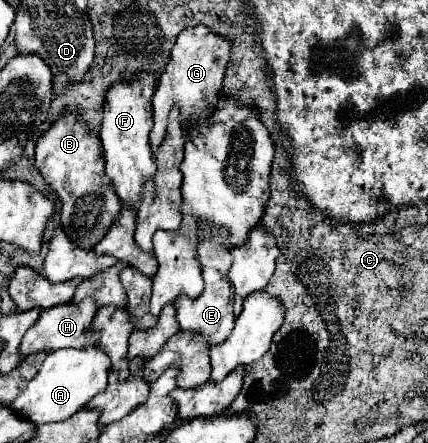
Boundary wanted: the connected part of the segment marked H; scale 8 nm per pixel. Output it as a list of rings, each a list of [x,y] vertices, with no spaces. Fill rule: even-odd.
[[[82,300],[80,304],[60,304],[56,308],[44,310],[38,318],[38,322],[26,332],[22,346],[20,346],[20,358],[24,360],[30,354],[36,352],[54,352],[60,348],[86,348],[92,346],[92,340],[98,340],[98,332],[96,334],[88,334],[92,318],[96,314],[96,304],[94,300]]]

